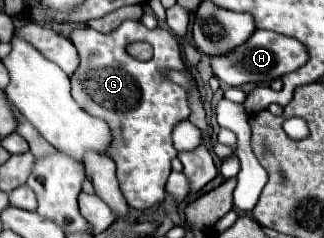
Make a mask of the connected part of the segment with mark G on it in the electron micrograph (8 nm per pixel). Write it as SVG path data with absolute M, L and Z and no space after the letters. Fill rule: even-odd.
M127 20L113 32L97 32L93 28L75 28L71 32L71 42L77 48L81 56L81 64L77 72L71 76L71 94L77 100L77 104L87 110L93 116L103 118L111 132L113 132L113 144L111 144L111 158L117 164L117 178L121 184L121 190L129 202L131 208L151 208L165 198L165 184L167 176L171 172L171 160L177 156L177 150L173 148L171 132L177 122L189 118L189 102L187 102L187 90L179 84L173 84L171 80L163 80L165 70L181 70L185 68L185 62L181 58L181 48L177 38L165 30L165 28L145 28L137 20ZM131 42L149 42L153 46L153 58L149 62L139 62L135 60L129 52L127 46Z

